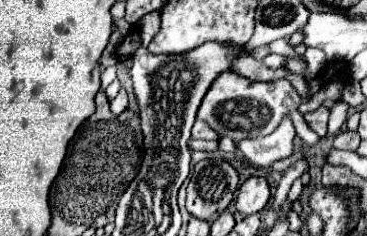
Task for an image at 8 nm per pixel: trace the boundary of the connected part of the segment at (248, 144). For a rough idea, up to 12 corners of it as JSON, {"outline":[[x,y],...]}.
{"outline":[[290,119],[270,135],[236,141],[252,165],[268,167],[292,155]]}

